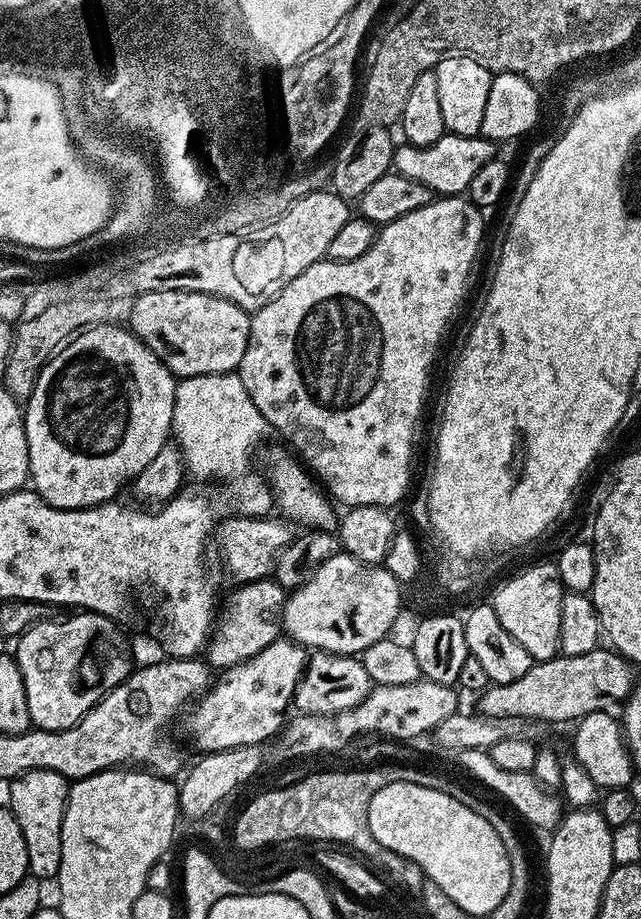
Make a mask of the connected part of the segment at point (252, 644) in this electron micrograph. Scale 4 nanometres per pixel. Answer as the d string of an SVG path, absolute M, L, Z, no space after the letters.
M275 579L252 580L234 587L232 593L218 608L215 627L206 644L206 660L213 669L232 668L244 660L254 658L266 646L273 644L282 632L282 607L286 599L286 589Z

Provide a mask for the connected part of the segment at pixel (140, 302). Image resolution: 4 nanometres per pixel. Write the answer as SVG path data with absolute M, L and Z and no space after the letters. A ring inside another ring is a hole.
M182 290L139 293L130 313L130 331L177 378L236 372L246 354L251 325L249 313L234 302Z

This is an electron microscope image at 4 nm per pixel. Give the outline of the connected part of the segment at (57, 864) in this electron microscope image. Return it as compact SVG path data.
M35 768L23 772L12 781L9 805L22 826L22 835L26 838L26 854L30 858L28 870L41 882L55 881L62 866L62 818L68 805L70 781L67 776L54 770Z

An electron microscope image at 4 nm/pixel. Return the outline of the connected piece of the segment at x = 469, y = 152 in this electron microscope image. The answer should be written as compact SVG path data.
M442 135L433 144L424 148L407 142L401 143L396 149L394 168L397 173L406 178L420 182L423 186L431 188L436 194L464 194L467 193L474 174L478 169L486 166L486 162L497 159L497 145L483 136L454 136Z

